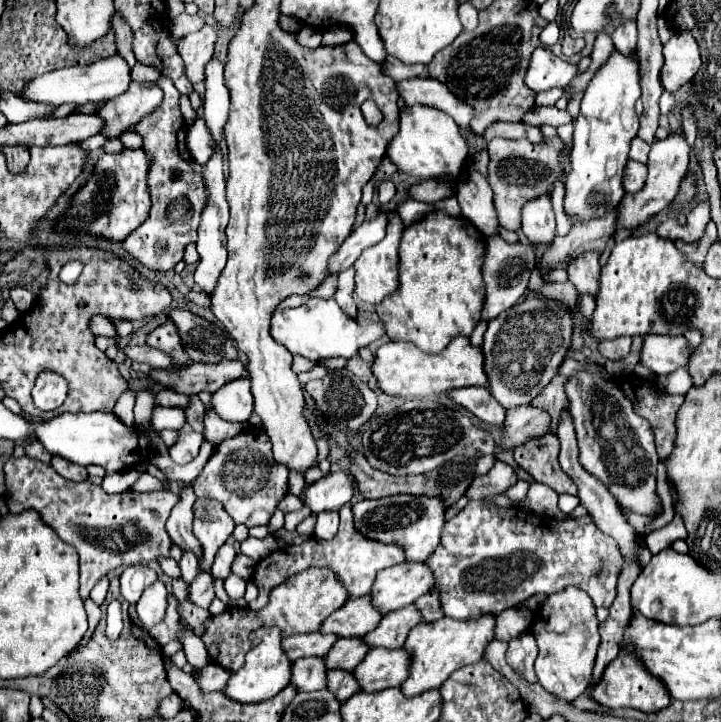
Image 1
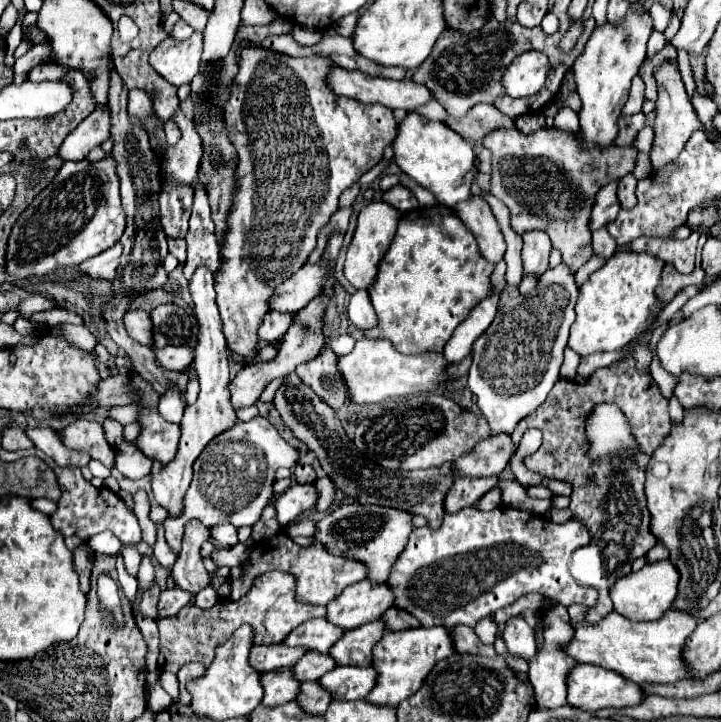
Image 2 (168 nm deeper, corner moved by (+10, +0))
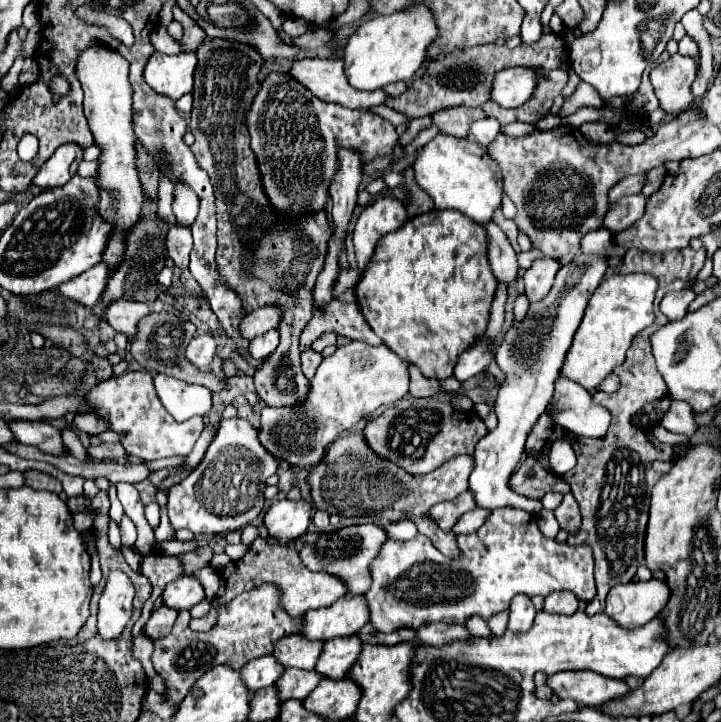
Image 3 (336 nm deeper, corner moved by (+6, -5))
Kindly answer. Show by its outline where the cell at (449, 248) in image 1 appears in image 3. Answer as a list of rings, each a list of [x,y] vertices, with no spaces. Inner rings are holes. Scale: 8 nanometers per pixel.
[[[456,209],[428,211],[408,219],[398,231],[378,241],[372,263],[356,285],[358,307],[372,331],[402,359],[414,363],[424,377],[452,377],[458,355],[486,331],[496,277],[486,261],[486,233]]]

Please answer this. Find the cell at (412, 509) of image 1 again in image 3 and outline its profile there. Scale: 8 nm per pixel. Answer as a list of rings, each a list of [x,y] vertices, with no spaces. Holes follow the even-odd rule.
[[[364,523],[364,525],[342,527],[330,533],[304,533],[300,541],[296,539],[296,549],[308,569],[324,571],[340,577],[348,585],[350,593],[366,593],[372,585],[370,563],[378,557],[386,541],[388,541],[388,533],[384,531],[384,527],[374,523]]]

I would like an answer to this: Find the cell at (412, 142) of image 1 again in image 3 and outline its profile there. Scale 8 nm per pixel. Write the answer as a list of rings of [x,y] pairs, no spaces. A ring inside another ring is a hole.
[[[438,133],[430,143],[418,149],[414,159],[416,183],[434,199],[436,209],[458,209],[476,223],[488,223],[500,205],[502,173],[486,149],[470,139],[458,139]]]

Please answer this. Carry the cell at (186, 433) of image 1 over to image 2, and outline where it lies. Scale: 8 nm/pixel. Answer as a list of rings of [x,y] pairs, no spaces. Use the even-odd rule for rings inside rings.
[[[132,374],[130,376],[130,392],[138,396],[136,404],[140,406],[138,408],[138,418],[136,422],[140,424],[140,434],[138,438],[134,440],[134,446],[150,460],[158,460],[158,462],[170,462],[174,456],[176,456],[176,448],[178,448],[178,440],[180,440],[180,424],[172,424],[168,420],[164,420],[158,412],[158,392],[152,388],[152,384],[148,380],[144,380],[140,374]]]

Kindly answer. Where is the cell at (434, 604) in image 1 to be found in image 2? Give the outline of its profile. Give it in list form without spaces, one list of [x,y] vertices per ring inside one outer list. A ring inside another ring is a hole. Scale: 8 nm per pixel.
[[[396,606],[388,608],[388,612],[384,612],[384,616],[380,616],[380,620],[384,620],[384,624],[388,624],[390,632],[406,630],[406,628],[418,628],[420,626],[420,622],[412,614],[404,612],[404,610],[396,608]]]

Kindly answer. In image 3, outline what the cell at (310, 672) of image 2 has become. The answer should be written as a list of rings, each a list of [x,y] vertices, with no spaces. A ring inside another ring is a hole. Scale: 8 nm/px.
[[[286,669],[278,687],[278,697],[282,701],[286,699],[304,699],[318,683],[322,681],[322,675],[318,671],[304,671],[304,669]]]

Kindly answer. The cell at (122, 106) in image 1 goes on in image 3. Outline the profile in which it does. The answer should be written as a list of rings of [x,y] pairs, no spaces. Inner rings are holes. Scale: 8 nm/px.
[[[64,143],[56,149],[56,153],[40,167],[40,171],[34,177],[34,185],[40,189],[52,189],[58,185],[64,185],[70,181],[70,177],[76,175],[78,165],[82,163],[84,149],[76,143]]]

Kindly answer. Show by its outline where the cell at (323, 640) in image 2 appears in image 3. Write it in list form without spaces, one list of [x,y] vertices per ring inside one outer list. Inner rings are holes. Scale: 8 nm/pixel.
[[[288,635],[276,641],[274,657],[284,667],[298,667],[298,669],[314,669],[316,661],[324,649],[324,641],[306,639],[304,635]]]

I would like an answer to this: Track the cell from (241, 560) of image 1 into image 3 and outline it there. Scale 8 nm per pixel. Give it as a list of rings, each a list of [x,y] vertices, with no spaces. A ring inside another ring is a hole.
[[[204,567],[196,573],[196,577],[202,581],[204,589],[206,589],[206,599],[212,601],[216,597],[216,591],[218,591],[218,585],[220,585],[220,575],[218,571],[212,571],[210,567]]]

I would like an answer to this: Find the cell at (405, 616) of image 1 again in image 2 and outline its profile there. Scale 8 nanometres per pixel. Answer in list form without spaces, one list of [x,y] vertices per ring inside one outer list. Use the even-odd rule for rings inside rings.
[[[374,620],[354,628],[352,632],[344,632],[342,638],[330,648],[330,656],[338,666],[370,666],[372,664],[372,648],[384,636],[384,622]]]

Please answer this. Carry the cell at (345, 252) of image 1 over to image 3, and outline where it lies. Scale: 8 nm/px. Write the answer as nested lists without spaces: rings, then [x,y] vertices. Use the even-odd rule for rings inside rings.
[[[264,305],[252,313],[248,313],[244,317],[244,321],[240,323],[240,333],[242,337],[246,337],[248,341],[252,341],[258,335],[264,335],[270,329],[278,329],[280,319],[282,317],[282,309],[280,305]]]

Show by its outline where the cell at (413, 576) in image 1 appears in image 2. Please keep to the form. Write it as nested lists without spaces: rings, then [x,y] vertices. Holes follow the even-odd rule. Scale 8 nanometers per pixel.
[[[360,580],[336,596],[332,604],[326,604],[326,620],[342,630],[352,630],[360,624],[378,620],[392,602],[394,594],[386,584],[378,584],[374,590],[370,580]]]

